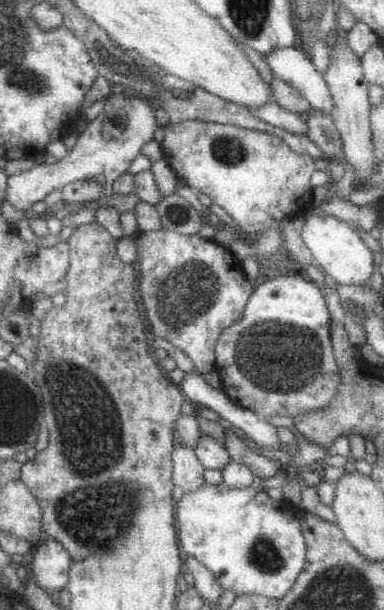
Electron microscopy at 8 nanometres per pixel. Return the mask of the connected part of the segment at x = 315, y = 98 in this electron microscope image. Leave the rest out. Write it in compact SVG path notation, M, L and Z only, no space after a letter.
M301 45L267 53L264 60L269 64L274 78L281 78L293 85L309 102L310 107L330 114L331 92L325 76L314 68L312 60Z

